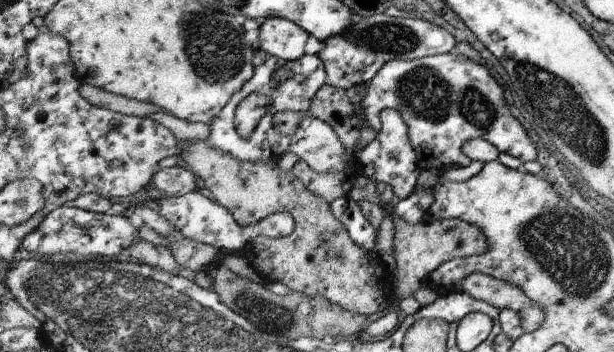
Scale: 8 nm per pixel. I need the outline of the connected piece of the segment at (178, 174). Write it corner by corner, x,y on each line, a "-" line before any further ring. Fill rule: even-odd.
174,166
158,170
151,179
151,186
166,195
195,194
197,186
195,176
182,166

